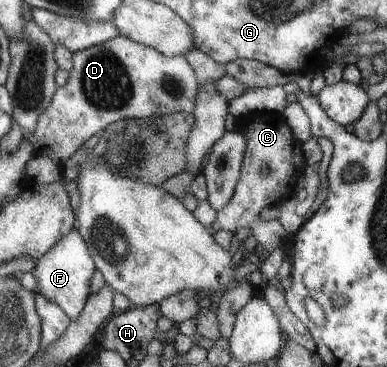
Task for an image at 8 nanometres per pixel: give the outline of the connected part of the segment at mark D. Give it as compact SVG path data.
M123 35L74 52L67 82L57 87L50 105L37 119L33 136L30 138L34 154L47 155L62 166L90 136L102 132L118 120L155 117L183 111L191 113L198 87L193 68L183 55L165 56L162 52Z

